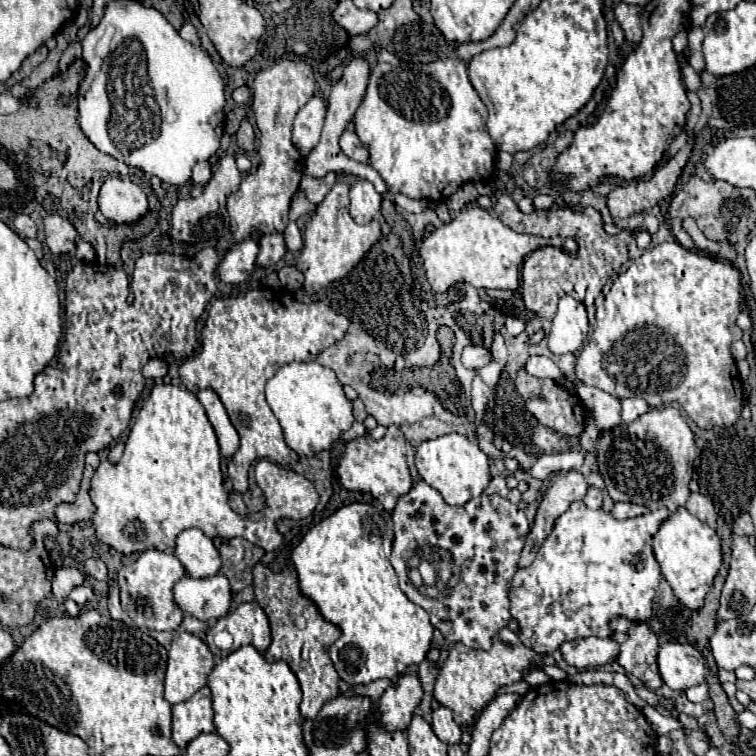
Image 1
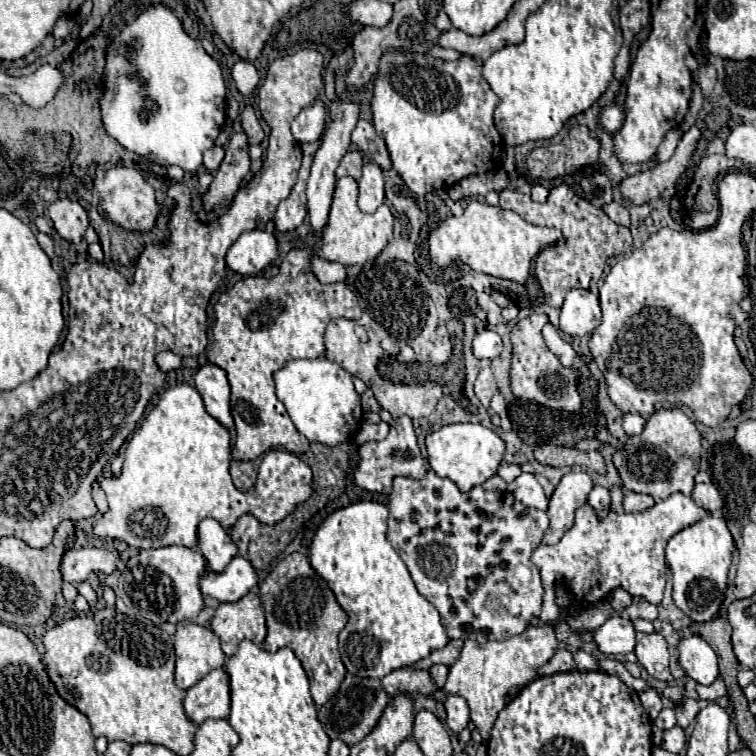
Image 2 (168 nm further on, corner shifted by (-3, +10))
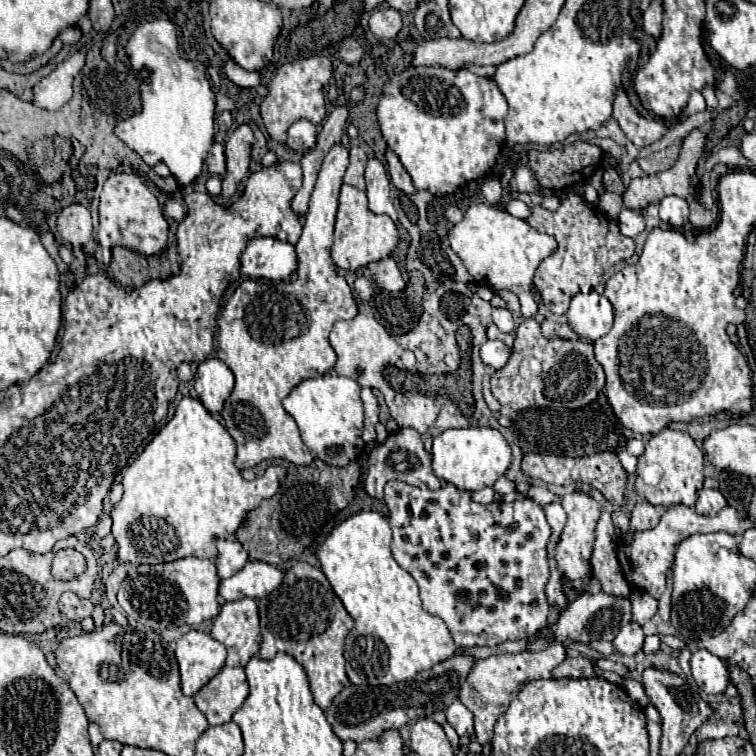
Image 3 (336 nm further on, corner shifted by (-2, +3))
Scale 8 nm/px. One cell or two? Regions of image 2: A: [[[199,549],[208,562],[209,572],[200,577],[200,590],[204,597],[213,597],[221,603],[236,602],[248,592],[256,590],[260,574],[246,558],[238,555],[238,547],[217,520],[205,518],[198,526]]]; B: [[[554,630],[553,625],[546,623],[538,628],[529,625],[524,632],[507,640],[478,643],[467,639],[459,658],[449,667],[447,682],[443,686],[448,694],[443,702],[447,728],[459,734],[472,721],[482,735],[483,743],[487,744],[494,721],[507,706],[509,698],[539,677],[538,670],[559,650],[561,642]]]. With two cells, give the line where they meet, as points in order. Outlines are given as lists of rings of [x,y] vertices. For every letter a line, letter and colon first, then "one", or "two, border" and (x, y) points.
A: two, border (237, 554), (221, 571), (209, 570)
B: two, border (448, 694), (460, 695), (465, 700), (471, 720)

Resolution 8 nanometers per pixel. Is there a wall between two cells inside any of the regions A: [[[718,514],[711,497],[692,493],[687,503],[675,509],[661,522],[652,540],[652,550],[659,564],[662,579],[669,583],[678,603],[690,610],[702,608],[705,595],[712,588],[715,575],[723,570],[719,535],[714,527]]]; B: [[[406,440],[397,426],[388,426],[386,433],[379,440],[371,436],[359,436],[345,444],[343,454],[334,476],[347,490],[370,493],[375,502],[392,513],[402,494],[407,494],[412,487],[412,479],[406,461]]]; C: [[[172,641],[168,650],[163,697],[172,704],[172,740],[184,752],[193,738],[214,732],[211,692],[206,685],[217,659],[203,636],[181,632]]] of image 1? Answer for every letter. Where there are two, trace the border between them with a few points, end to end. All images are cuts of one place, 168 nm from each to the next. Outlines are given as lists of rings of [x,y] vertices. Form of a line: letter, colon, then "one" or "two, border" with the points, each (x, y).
A: two, border (684, 508), (699, 519), (713, 527)
B: one
C: two, border (205, 686), (199, 688), (187, 699), (172, 705)

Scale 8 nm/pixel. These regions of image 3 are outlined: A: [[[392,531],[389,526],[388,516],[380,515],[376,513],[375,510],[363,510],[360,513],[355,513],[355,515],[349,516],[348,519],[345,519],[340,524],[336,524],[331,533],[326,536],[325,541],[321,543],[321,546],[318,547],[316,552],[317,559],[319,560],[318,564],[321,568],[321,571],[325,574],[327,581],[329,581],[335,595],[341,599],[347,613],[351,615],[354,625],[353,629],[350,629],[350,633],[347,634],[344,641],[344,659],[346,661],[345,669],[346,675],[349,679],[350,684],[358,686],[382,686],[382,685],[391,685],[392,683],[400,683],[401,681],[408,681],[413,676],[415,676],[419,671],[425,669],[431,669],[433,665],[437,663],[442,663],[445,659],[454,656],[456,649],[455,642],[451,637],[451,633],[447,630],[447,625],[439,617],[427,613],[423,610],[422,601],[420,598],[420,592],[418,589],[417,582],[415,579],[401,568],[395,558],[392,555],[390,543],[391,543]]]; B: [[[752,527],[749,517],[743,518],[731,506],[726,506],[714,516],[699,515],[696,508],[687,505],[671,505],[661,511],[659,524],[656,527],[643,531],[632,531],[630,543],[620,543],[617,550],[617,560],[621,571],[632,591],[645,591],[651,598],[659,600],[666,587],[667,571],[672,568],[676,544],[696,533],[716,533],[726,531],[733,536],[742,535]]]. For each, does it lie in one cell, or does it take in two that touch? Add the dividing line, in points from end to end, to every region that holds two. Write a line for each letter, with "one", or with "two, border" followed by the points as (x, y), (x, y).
A: one
B: one

